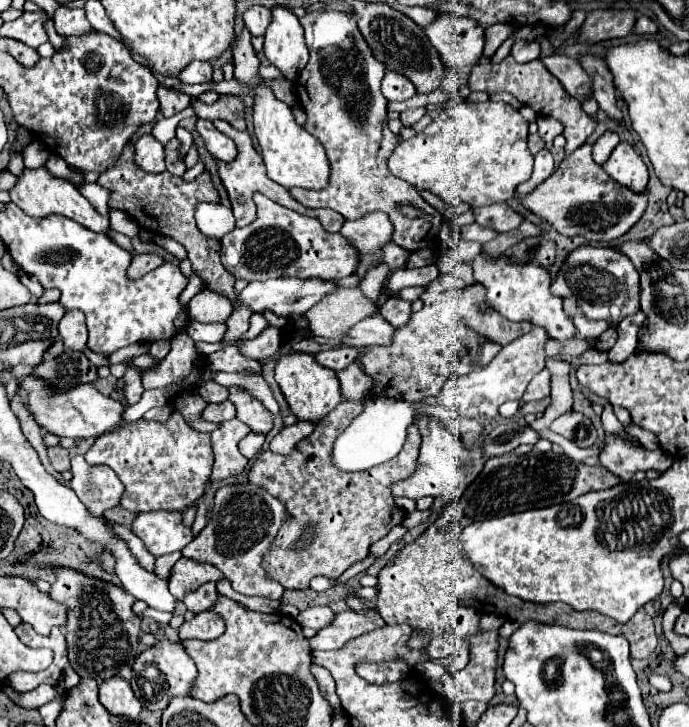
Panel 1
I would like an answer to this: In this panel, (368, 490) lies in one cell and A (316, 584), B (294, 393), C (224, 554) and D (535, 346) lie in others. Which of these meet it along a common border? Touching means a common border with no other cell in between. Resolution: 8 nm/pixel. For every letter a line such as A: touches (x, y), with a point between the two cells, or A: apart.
A: touches (320, 575)
B: touches (329, 413)
C: touches (277, 532)
D: touches (455, 409)

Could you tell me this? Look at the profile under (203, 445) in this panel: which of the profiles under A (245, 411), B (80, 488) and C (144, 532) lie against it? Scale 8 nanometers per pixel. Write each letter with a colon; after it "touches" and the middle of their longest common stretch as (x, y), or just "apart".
A: apart
B: touches (110, 469)
C: touches (158, 509)

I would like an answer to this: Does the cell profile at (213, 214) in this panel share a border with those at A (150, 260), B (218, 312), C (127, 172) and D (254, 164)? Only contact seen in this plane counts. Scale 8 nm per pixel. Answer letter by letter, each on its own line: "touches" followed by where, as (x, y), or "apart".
A: apart
B: apart
C: touches (196, 222)
D: touches (234, 216)

